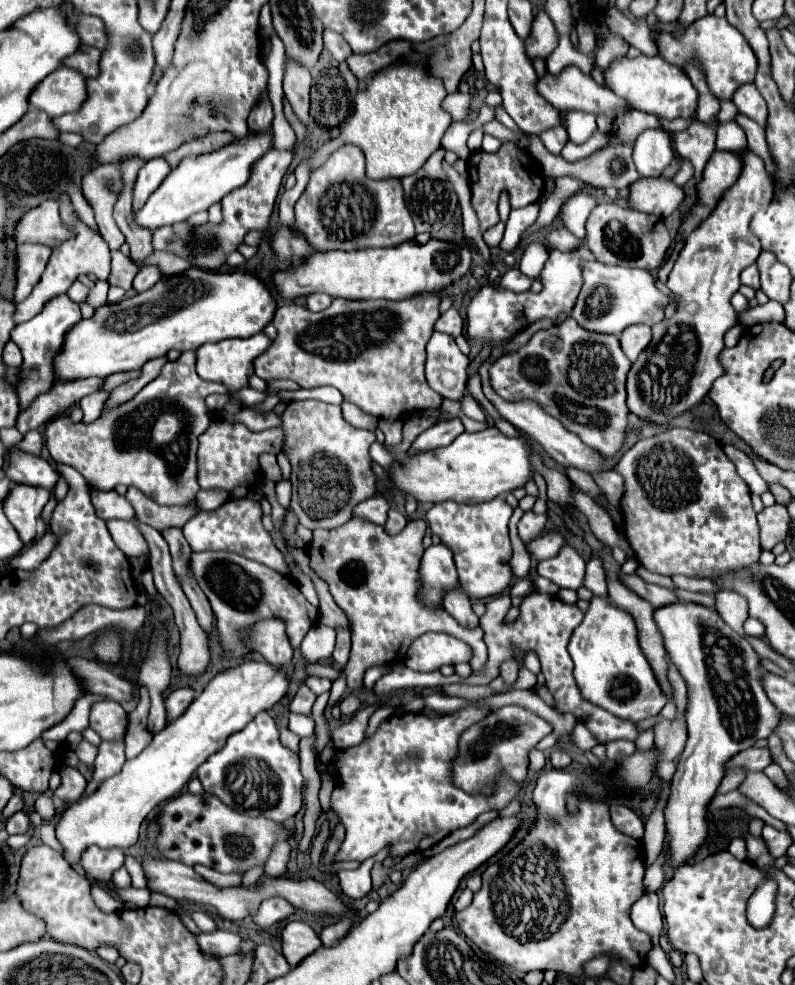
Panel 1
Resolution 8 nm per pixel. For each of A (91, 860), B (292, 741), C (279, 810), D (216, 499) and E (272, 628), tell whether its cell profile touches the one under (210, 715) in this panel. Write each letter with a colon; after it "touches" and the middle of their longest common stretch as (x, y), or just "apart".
A: touches (99, 847)
B: apart
C: touches (226, 740)
D: apart
E: touches (271, 664)

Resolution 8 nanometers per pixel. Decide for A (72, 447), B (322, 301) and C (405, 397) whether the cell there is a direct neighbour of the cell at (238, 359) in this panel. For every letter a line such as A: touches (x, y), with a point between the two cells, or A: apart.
A: touches (205, 379)
B: apart
C: touches (261, 355)

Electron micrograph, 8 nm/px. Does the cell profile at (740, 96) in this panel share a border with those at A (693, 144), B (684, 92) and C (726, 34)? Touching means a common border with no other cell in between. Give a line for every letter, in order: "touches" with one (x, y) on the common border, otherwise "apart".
A: apart
B: apart
C: touches (738, 87)

